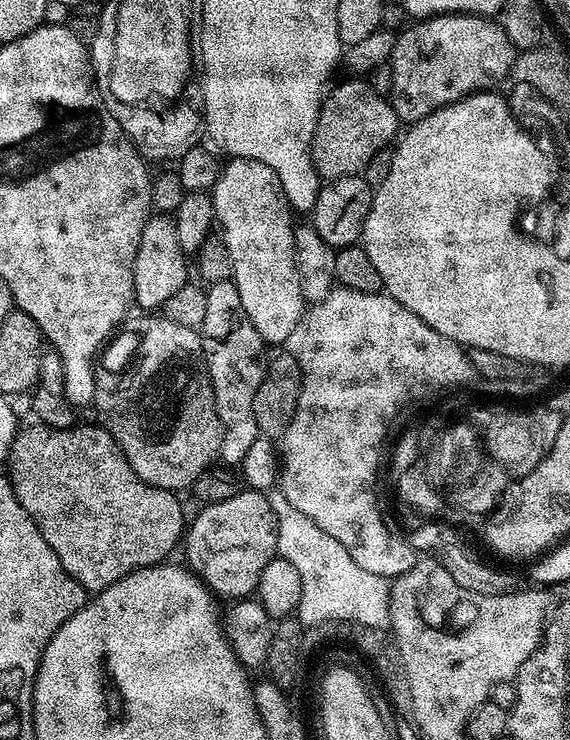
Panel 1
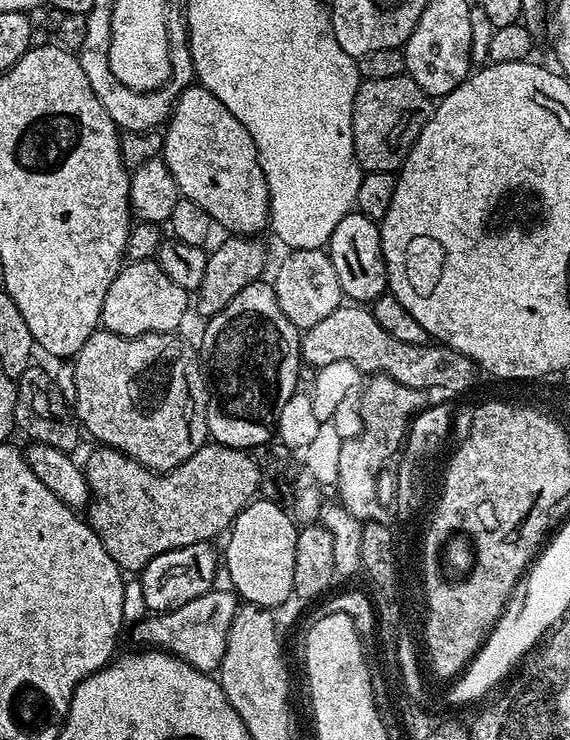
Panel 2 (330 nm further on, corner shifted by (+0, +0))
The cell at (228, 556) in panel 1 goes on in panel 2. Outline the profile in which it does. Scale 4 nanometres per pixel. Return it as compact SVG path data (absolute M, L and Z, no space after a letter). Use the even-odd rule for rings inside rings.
M211 543L182 546L178 550L170 550L166 554L158 554L139 573L140 596L152 614L173 612L178 606L186 606L186 602L194 602L202 594L213 591L216 580L216 564L218 568L218 552L212 549Z

